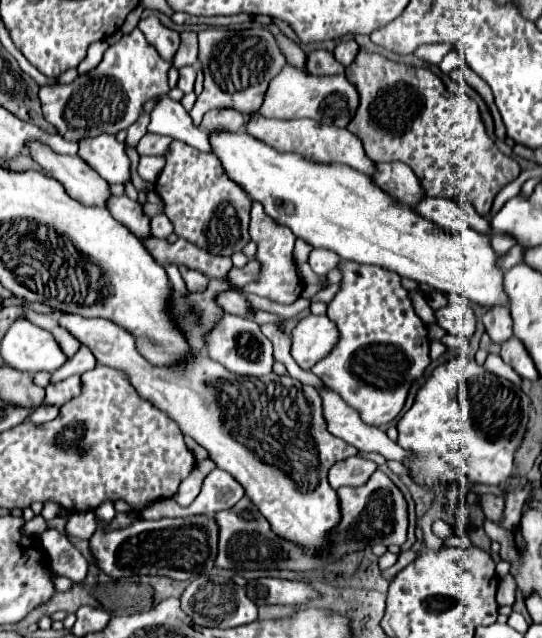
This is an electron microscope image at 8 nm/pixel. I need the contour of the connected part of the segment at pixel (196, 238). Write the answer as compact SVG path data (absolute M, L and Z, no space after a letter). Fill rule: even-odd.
M171 141L167 165L157 179L157 195L165 201L165 215L175 227L177 237L215 253L233 255L241 251L249 237L249 211L251 199L239 189L223 171L213 153L201 153L183 141Z

